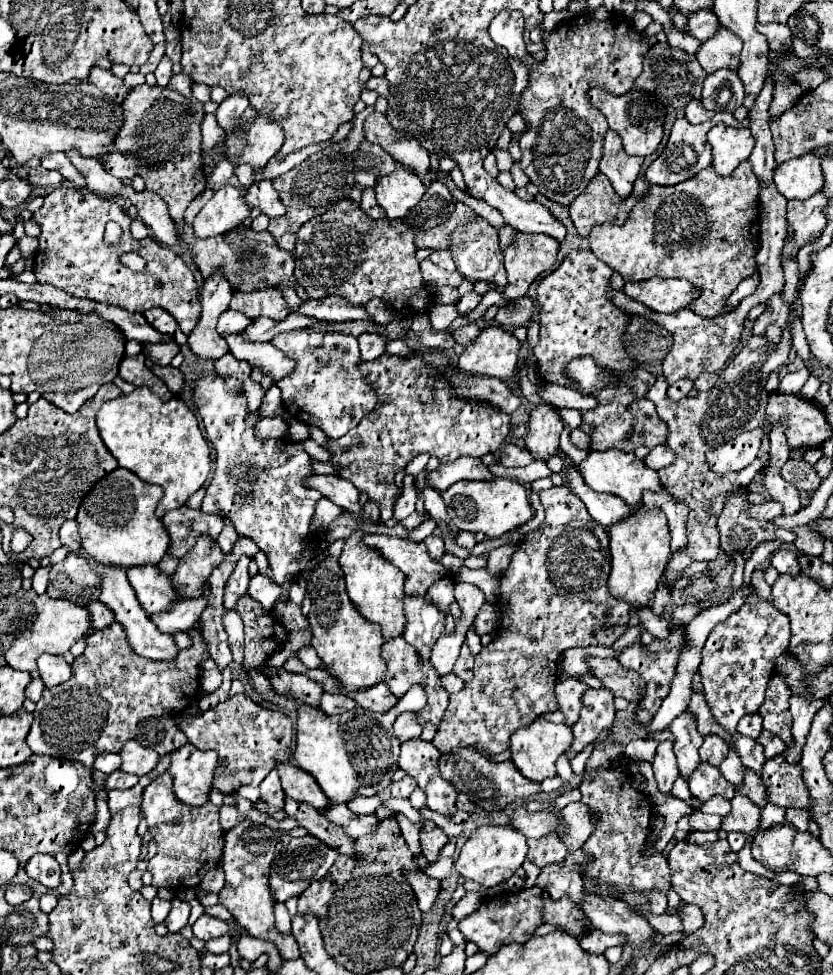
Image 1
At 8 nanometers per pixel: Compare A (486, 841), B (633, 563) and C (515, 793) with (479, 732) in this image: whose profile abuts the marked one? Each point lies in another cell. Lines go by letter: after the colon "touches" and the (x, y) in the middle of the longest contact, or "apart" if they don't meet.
A: apart
B: touches (609, 574)
C: touches (467, 746)

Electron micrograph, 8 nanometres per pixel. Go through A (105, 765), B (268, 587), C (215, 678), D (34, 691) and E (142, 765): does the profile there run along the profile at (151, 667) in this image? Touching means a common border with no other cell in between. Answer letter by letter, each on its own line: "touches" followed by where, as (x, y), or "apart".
A: touches (102, 753)
B: apart
C: touches (200, 680)
D: touches (40, 697)
E: touches (125, 743)

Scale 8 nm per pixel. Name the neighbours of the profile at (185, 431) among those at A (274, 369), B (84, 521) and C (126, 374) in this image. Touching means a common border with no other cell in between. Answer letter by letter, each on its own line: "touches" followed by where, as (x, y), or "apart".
A: apart
B: touches (149, 483)
C: touches (155, 393)

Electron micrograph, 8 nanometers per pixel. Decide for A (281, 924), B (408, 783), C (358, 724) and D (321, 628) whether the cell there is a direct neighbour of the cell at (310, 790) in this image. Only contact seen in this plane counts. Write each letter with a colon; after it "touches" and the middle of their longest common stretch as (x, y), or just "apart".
A: apart
B: apart
C: touches (314, 778)
D: apart

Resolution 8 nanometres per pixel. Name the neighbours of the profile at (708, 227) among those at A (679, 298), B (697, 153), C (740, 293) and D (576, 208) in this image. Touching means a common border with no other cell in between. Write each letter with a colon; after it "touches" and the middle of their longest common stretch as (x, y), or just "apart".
A: touches (671, 278)
B: touches (681, 181)
C: touches (736, 288)
D: touches (614, 223)

